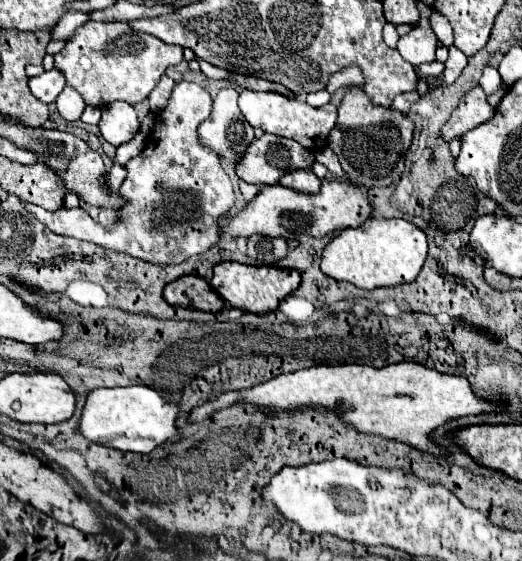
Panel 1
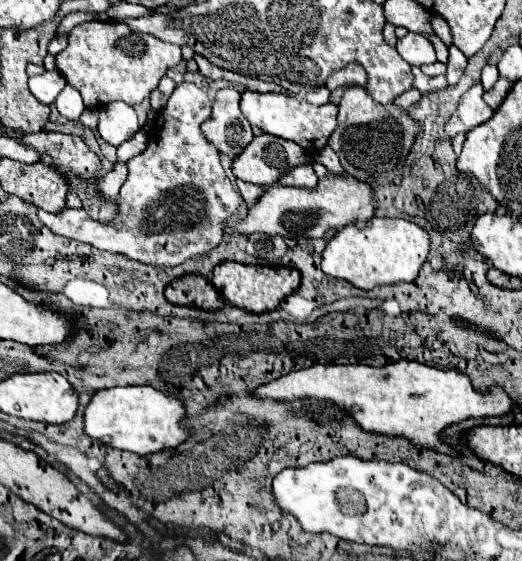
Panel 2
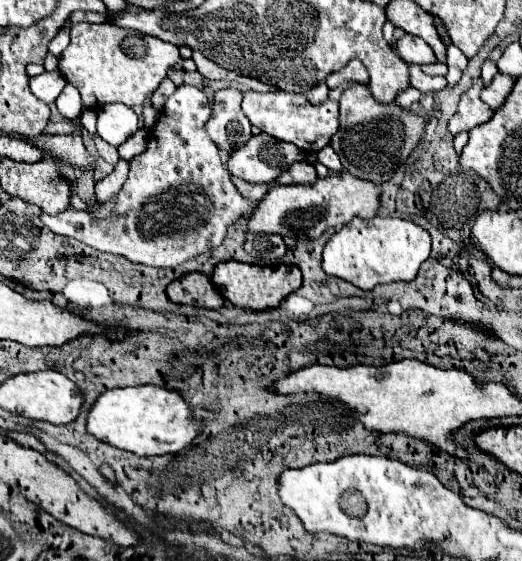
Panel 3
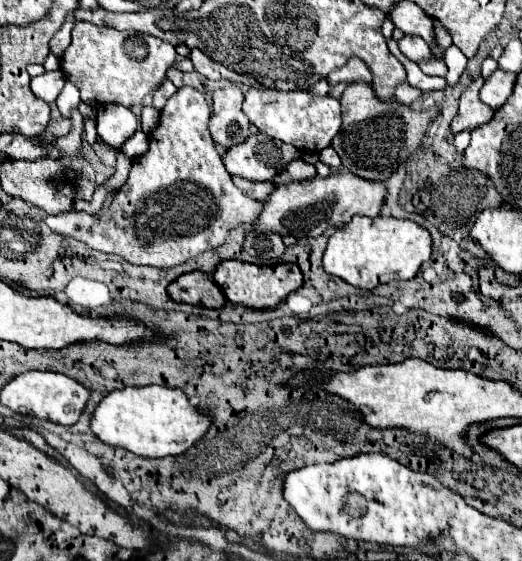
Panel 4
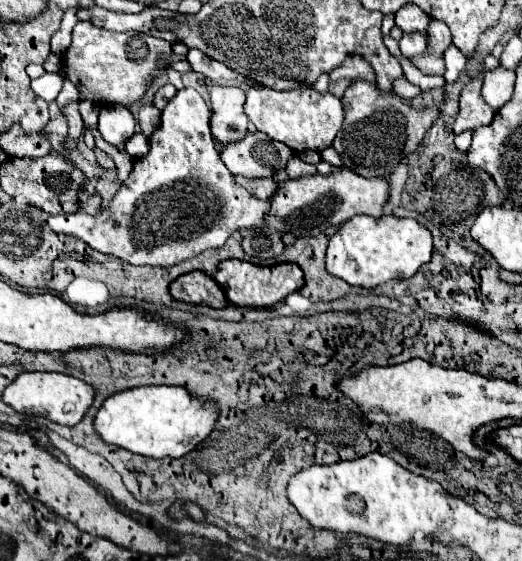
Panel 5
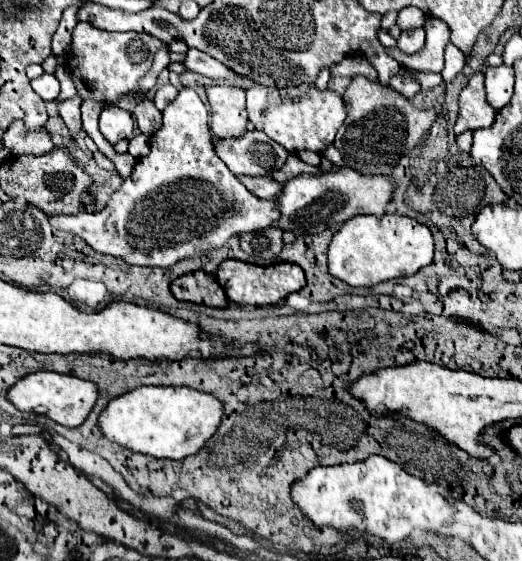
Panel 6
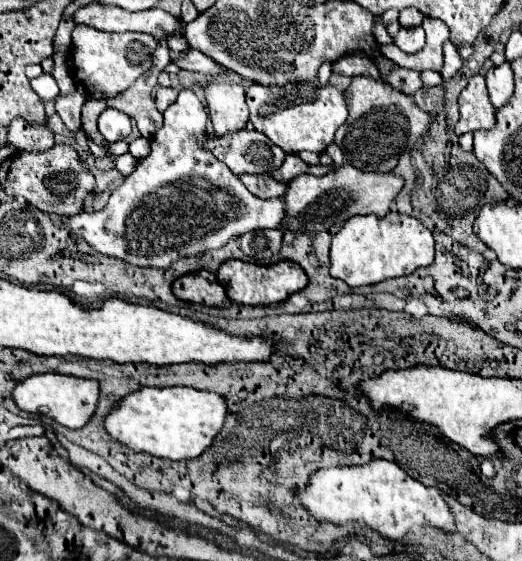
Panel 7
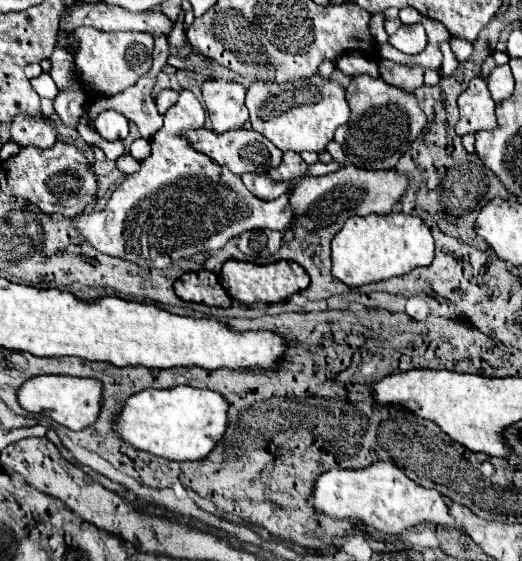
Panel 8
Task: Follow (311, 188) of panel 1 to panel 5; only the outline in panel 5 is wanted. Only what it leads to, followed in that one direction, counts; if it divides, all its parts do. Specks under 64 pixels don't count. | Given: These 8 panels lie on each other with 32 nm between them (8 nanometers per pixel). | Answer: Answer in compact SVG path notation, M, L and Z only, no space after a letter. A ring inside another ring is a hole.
M292 156L292 160L288 160L286 168L280 170L280 172L276 172L276 176L272 176L272 178L274 178L278 184L282 184L282 182L286 182L286 180L300 178L300 176L308 176L308 174L316 174L316 172L318 172L316 166L302 162L298 156Z

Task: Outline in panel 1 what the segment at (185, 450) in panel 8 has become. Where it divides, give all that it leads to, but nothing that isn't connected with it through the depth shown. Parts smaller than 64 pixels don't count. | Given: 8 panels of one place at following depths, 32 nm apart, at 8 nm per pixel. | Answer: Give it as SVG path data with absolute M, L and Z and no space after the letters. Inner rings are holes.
M150 386L98 388L90 392L88 402L82 410L80 434L108 448L150 454L154 448L162 444L176 444L180 440L180 432L176 428L178 414L180 406L176 402L164 400Z

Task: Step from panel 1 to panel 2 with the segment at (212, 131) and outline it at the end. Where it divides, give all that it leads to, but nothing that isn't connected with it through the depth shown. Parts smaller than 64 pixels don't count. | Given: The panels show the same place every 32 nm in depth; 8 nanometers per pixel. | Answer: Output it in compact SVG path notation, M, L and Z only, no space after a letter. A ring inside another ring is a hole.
M222 88L216 92L212 116L202 124L204 136L224 154L234 158L254 138L250 122L240 110L240 92Z

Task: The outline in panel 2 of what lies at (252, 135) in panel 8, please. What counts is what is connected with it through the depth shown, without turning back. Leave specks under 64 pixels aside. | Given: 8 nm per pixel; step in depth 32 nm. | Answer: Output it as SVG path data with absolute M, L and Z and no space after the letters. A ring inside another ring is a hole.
M260 134L254 136L244 152L234 156L232 172L244 182L270 186L288 172L288 166L292 168L306 162L310 162L310 156L298 144L270 134Z

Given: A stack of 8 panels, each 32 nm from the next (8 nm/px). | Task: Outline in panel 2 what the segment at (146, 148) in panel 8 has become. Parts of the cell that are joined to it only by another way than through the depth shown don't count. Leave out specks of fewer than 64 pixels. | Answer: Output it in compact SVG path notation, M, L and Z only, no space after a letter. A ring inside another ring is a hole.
M138 130L132 136L132 140L128 140L128 142L124 142L124 144L118 146L118 160L120 162L128 162L130 158L138 156L140 152L144 152L146 146L148 146L148 134L144 130Z

